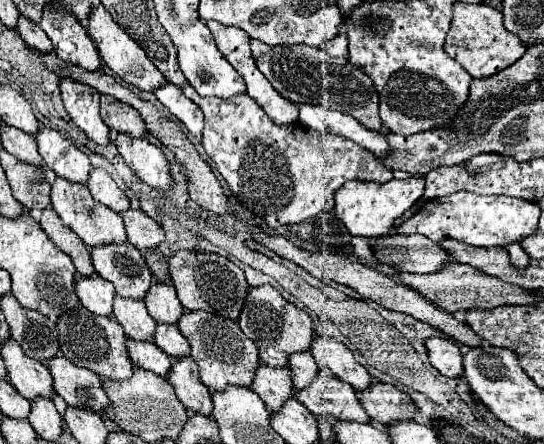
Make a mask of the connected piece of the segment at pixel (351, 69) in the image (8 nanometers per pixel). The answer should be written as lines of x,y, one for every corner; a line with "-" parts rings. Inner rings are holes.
341,32
335,40
319,48
293,44
293,46
267,46
259,40
251,40
251,52
257,68
263,76
273,84
273,88
287,100
295,104
321,104
329,110
337,110
357,118
361,124
375,130
375,108
379,102
379,94
371,78
357,66
353,66
347,58
329,58
329,56
347,56
347,36

